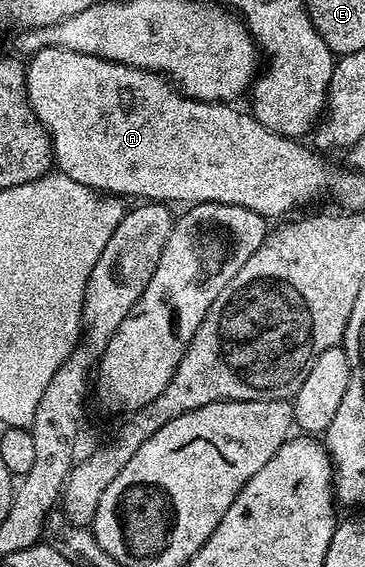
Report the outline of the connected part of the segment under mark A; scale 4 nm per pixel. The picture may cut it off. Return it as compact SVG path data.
M44 46L44 47L43 47L43 49L42 49L42 50L38 50L38 51L37 51L37 52L36 52L36 54L34 54L34 56L33 56L33 57L32 57L32 58L31 58L31 59L30 59L30 61L28 61L28 62L27 62L27 63L26 63L26 66L25 66L25 69L26 69L26 71L27 71L27 99L28 99L28 100L29 100L29 104L30 104L30 105L31 105L31 107L32 107L32 108L33 108L33 112L34 112L34 113L36 113L36 114L38 114L38 115L42 115L42 117L43 117L43 120L44 120L44 121L45 121L45 122L47 122L47 125L48 125L48 126L51 126L51 132L50 132L50 134L49 134L49 135L50 135L50 137L51 137L51 149L52 149L52 151L53 151L53 162L54 162L54 165L55 165L55 166L56 166L56 167L58 167L58 169L59 169L59 170L60 170L60 171L62 171L62 173L64 173L64 174L67 174L67 175L68 175L68 176L69 176L69 177L70 177L70 178L72 178L72 179L73 179L73 180L77 180L77 184L85 184L85 185L86 185L86 186L87 186L87 187L88 187L88 188L89 188L89 189L90 189L90 190L98 190L98 191L100 191L100 192L109 192L109 193L119 193L119 194L121 194L121 195L122 195L122 196L128 196L128 194L132 194L132 196L133 196L133 197L135 197L135 198L139 198L139 199L135 199L135 200L150 200L150 201L151 201L151 202L152 202L152 203L164 203L164 204L174 204L174 203L173 203L173 202L183 202L183 203L182 203L182 204L194 204L194 203L196 203L196 202L224 202L224 203L225 203L225 204L233 204L233 205L234 205L234 206L240 206L240 207L241 207L241 208L249 208L249 209L250 209L250 210L252 210L252 211L253 211L253 212L257 212L257 213L258 213L258 214L261 214L261 215L263 215L263 217L264 217L264 218L266 218L266 219L268 219L268 220L274 220L274 218L279 218L279 217L280 217L280 218L279 218L279 219L282 219L282 218L283 218L283 217L284 217L284 216L287 216L287 215L283 215L283 216L282 216L282 214L287 214L287 213L289 213L289 212L290 212L290 210L295 210L295 209L297 209L297 208L298 208L298 206L307 206L307 205L309 205L309 204L310 204L310 202L311 202L311 201L313 201L313 200L314 200L314 198L319 198L319 197L321 197L321 196L322 196L322 194L323 194L323 193L325 193L325 192L326 192L326 190L327 190L327 185L329 185L329 184L330 184L330 182L331 182L331 178L330 178L330 176L329 176L329 175L327 175L327 162L326 162L326 160L325 160L325 159L323 159L323 158L326 158L326 157L323 157L323 156L320 156L320 155L319 155L319 154L318 154L318 153L316 153L316 151L315 151L315 150L314 150L314 149L311 149L311 148L308 148L308 150L306 150L306 148L305 148L305 147L303 147L303 146L302 146L302 145L303 145L303 144L304 144L304 143L303 143L303 142L302 142L302 141L299 141L299 140L296 140L296 139L293 139L293 138L282 138L282 137L281 137L281 135L279 135L279 134L274 134L274 132L273 132L273 131L271 131L271 130L270 130L270 129L269 129L269 128L265 128L265 127L264 127L264 126L263 126L263 125L261 125L261 123L260 123L260 122L258 122L258 120L256 120L256 118L254 118L254 116L252 116L252 114L250 114L250 113L249 113L249 112L244 112L244 111L243 111L243 114L242 114L242 112L241 112L241 111L239 111L239 110L234 110L234 109L235 109L235 108L236 108L236 107L235 107L235 106L234 106L234 105L231 105L231 104L228 104L228 103L225 103L225 102L202 102L202 101L201 101L201 100L197 100L197 99L196 99L196 98L190 98L190 97L189 97L189 96L185 96L185 95L184 95L184 94L182 94L182 93L181 93L181 92L180 92L180 91L179 91L179 90L178 90L178 89L177 89L177 88L176 88L176 87L175 87L175 86L174 86L174 85L172 85L172 83L171 83L171 82L170 82L170 81L168 81L168 79L167 79L167 78L166 78L166 77L164 77L164 75L162 75L162 74L157 74L157 73L155 73L155 71L154 71L154 70L138 70L138 69L137 69L137 68L133 68L133 67L132 67L132 66L126 66L126 65L125 65L125 64L117 64L117 63L116 63L116 62L110 62L110 61L109 61L109 60L105 60L105 59L104 59L104 58L98 58L98 57L97 57L97 56L91 56L91 55L89 55L89 54L82 54L82 53L81 53L81 52L73 52L73 51L72 51L72 50L66 50L66 49L65 49L65 48L53 48L53 47L52 47L52 46Z

